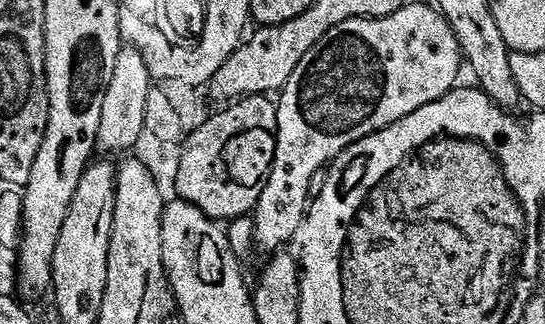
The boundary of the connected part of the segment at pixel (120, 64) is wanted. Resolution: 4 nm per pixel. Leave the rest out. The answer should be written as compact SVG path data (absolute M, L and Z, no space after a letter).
M121 46L118 61L114 61L110 85L106 85L106 97L102 101L102 121L96 134L97 152L105 151L108 155L123 156L128 153L123 151L138 146L140 138L145 138L146 97L153 83L153 77L148 72L142 53L138 53L138 49L134 46Z

